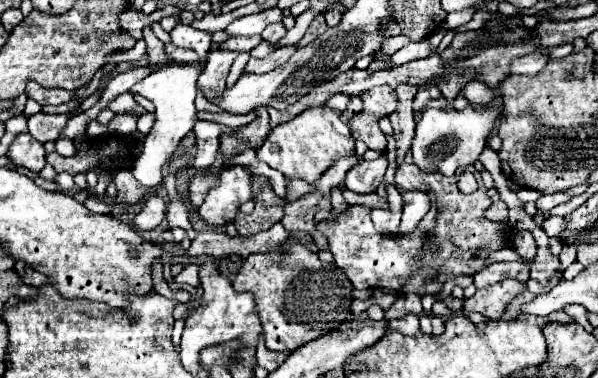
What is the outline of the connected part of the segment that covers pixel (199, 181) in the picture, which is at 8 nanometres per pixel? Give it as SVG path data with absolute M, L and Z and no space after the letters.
M202 174L202 176L194 176L192 180L190 180L190 202L192 202L192 206L200 206L200 202L202 202L202 196L210 190L210 188L214 188L214 184L218 182L218 178L216 176L208 176L208 174Z

